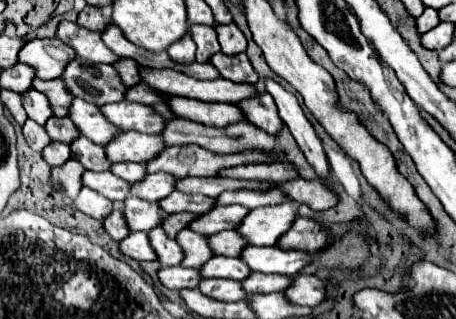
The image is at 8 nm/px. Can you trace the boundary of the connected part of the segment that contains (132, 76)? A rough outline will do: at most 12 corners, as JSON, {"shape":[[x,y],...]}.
{"shape":[[120,59],[114,67],[128,87],[142,81],[140,65],[132,59]]}

